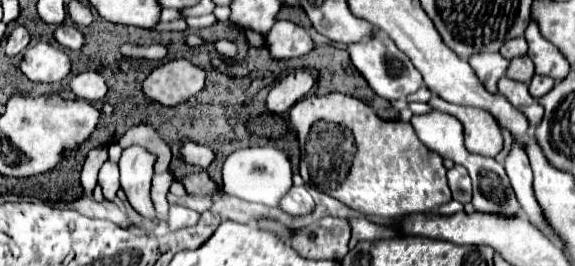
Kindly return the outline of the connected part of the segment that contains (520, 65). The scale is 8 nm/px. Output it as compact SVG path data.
M528 55L514 57L514 59L510 61L510 67L508 67L508 71L506 71L506 77L512 77L514 81L528 83L528 81L534 77L534 63L530 61Z

